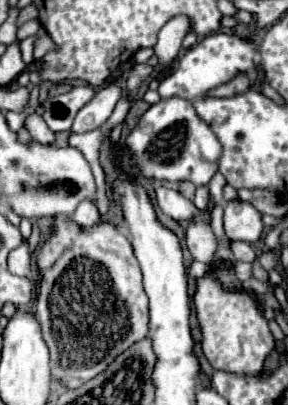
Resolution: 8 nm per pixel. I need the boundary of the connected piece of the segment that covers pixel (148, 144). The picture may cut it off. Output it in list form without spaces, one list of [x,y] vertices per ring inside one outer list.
[[[182,97],[162,99],[152,105],[142,115],[138,127],[126,137],[126,147],[144,177],[156,181],[192,181],[194,185],[208,185],[218,171],[218,159],[222,153],[222,145],[210,127],[198,119],[192,101]]]

